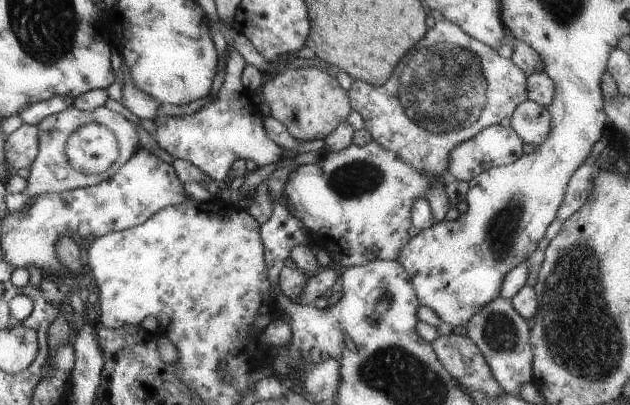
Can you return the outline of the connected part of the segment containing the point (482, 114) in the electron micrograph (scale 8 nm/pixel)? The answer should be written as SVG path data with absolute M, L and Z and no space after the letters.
M448 20L437 21L435 27L431 27L423 39L417 41L417 45L413 45L413 49L419 49L419 51L409 51L405 53L405 57L401 57L401 61L397 61L397 65L393 67L393 73L389 75L389 78L381 86L371 86L362 83L360 80L354 80L350 89L346 92L350 109L357 112L363 120L364 129L369 133L373 142L376 142L384 151L393 153L401 162L404 162L409 168L418 170L421 176L431 175L433 178L448 177L448 158L449 153L463 141L469 140L474 137L481 129L491 126L492 124L499 124L504 118L511 118L513 109L524 100L527 99L526 95L526 74L518 69L510 59L503 59L499 57L495 50L487 45L481 44L479 41L468 37L465 33L462 33L457 25L454 25Z

